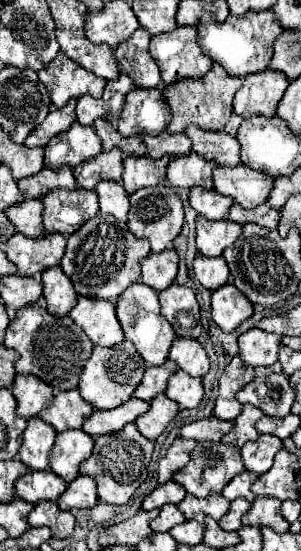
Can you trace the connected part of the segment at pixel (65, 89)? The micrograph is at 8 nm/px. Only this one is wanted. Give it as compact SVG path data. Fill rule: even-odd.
M59 51L57 57L37 73L55 107L63 107L71 97L79 99L81 95L91 95L97 99L105 89L105 81L101 77L91 75L87 69L71 61L63 51Z

